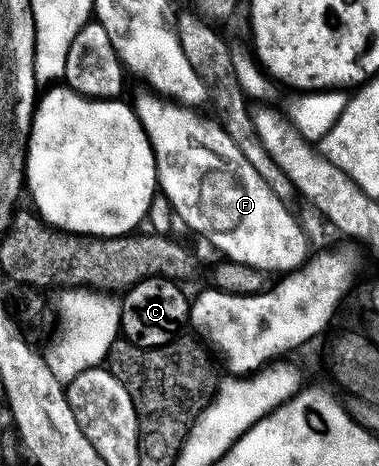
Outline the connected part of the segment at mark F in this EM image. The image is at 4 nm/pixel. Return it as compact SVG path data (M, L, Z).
M158 93L139 95L133 101L135 116L147 134L147 140L155 154L155 169L159 174L159 191L171 202L179 219L191 231L208 239L221 256L241 266L257 271L290 273L299 270L309 258L307 235L299 223L287 212L287 205L276 197L267 183L249 165L245 153L233 141L230 131L218 122L202 119L198 110L180 105Z

